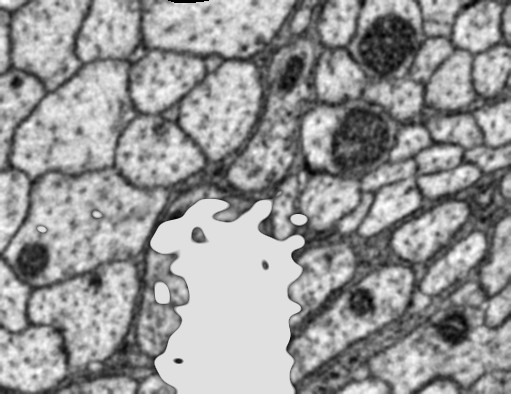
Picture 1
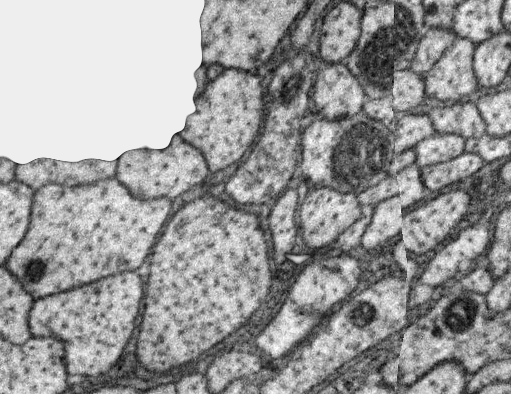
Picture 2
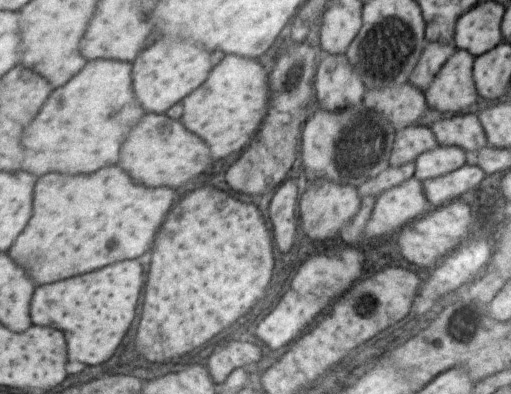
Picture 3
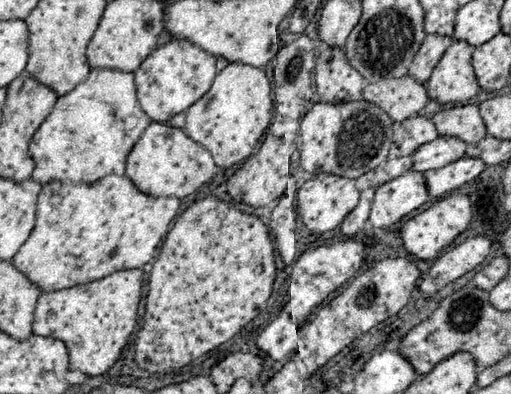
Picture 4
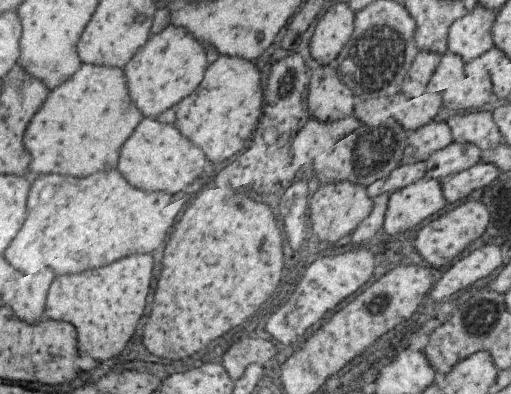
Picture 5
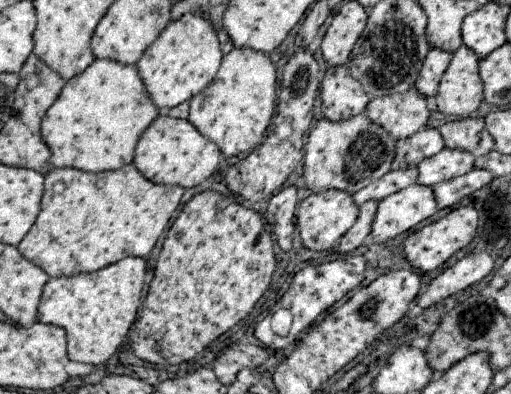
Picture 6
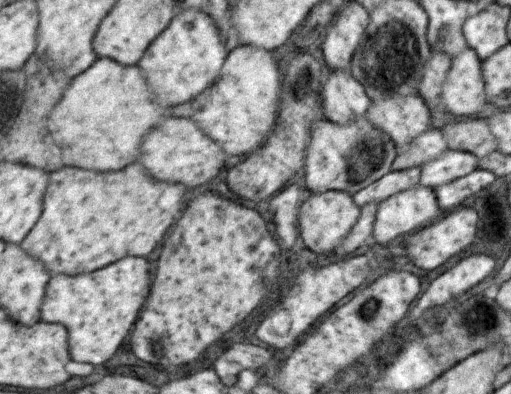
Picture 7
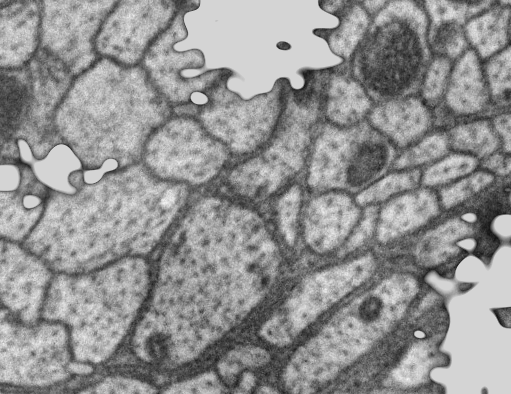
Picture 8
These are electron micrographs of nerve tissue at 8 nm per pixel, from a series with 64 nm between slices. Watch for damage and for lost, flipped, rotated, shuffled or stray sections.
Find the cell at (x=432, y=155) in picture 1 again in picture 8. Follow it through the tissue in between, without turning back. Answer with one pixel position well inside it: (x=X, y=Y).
(x=456, y=165)

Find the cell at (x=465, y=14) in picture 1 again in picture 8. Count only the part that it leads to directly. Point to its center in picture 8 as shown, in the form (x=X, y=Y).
(x=489, y=34)

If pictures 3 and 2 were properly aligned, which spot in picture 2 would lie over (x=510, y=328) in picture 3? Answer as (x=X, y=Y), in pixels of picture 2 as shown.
(x=510, y=317)

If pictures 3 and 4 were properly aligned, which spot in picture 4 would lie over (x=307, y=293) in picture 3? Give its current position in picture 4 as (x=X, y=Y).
(x=305, y=283)

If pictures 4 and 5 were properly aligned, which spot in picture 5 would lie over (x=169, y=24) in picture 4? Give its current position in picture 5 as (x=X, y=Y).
(x=156, y=19)

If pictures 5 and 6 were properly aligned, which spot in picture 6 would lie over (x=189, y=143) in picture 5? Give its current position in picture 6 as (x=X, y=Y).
(x=200, y=138)

